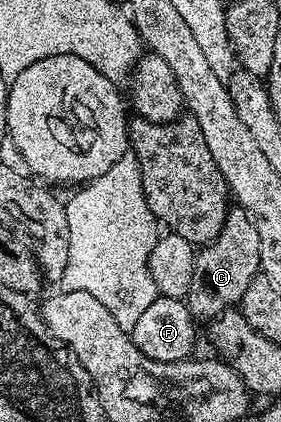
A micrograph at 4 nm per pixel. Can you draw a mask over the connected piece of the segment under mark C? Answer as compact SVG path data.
M240 207L230 208L225 216L223 231L211 244L204 246L194 259L194 274L187 296L187 304L194 318L216 319L227 309L240 306L243 291L251 287L251 279L261 273L259 259L259 231L245 210Z

